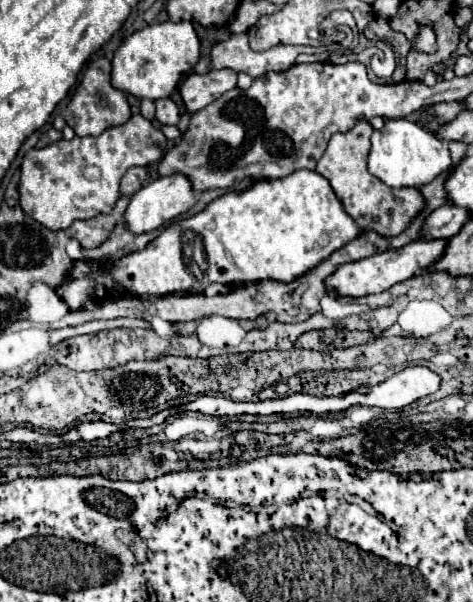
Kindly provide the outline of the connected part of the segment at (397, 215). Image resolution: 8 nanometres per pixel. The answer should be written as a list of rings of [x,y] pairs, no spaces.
[[[359,122],[349,134],[335,134],[317,164],[317,172],[329,180],[345,212],[361,230],[373,230],[385,238],[393,238],[407,230],[411,220],[423,212],[425,196],[419,192],[419,188],[389,188],[379,178],[369,174],[367,156],[371,132],[373,128],[369,122]]]

